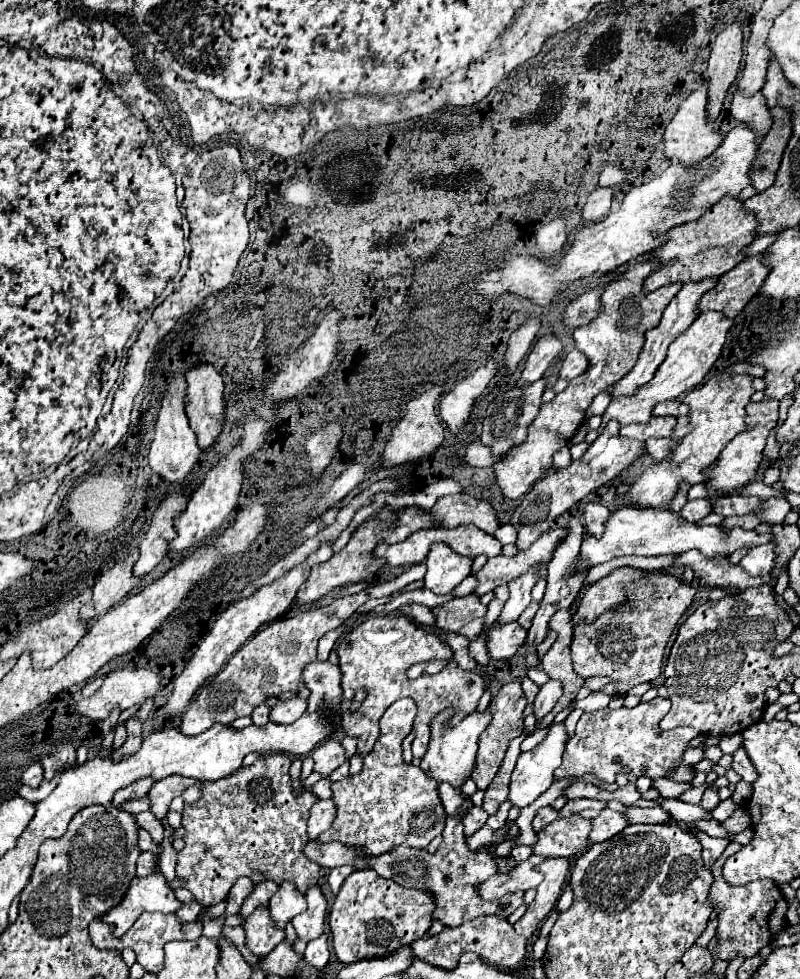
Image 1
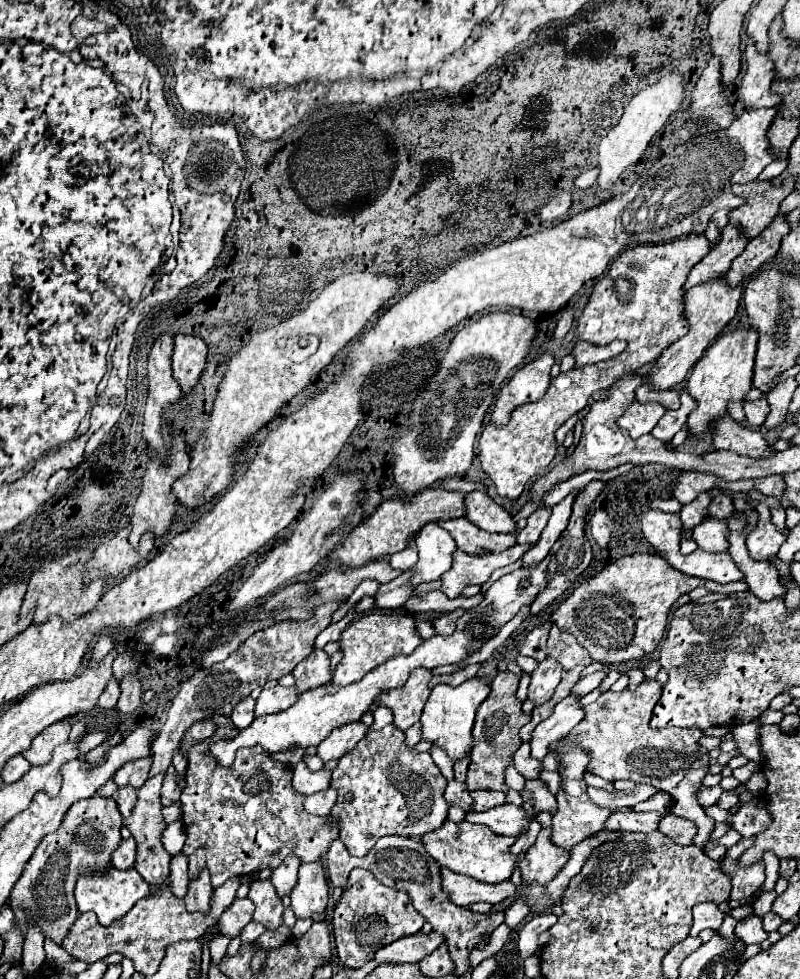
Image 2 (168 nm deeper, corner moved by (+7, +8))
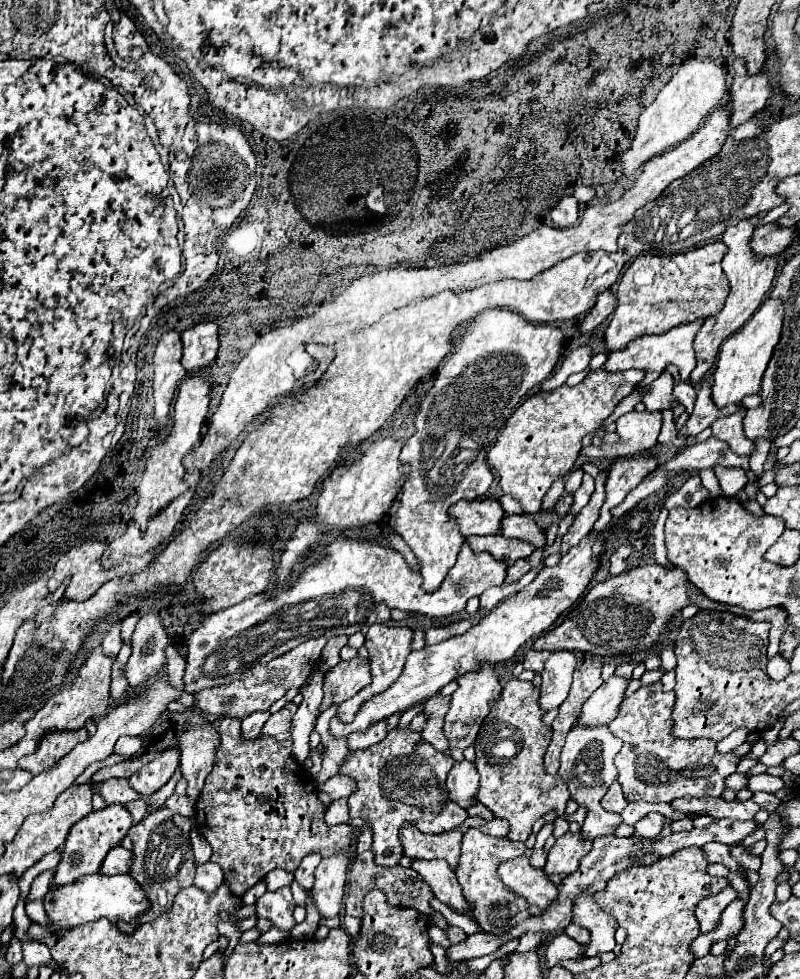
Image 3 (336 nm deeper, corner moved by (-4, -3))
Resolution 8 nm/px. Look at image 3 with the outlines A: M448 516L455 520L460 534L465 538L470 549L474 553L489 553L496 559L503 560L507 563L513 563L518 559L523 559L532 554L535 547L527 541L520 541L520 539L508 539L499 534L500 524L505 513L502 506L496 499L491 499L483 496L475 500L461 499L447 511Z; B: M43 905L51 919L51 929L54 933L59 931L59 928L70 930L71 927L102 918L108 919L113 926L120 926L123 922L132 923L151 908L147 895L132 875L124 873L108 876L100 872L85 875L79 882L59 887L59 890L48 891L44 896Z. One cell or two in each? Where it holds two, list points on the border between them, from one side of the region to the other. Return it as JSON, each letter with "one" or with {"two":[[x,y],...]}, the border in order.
{"A":{"two":[[498,534],[472,534],[464,537]]},"B":"one"}

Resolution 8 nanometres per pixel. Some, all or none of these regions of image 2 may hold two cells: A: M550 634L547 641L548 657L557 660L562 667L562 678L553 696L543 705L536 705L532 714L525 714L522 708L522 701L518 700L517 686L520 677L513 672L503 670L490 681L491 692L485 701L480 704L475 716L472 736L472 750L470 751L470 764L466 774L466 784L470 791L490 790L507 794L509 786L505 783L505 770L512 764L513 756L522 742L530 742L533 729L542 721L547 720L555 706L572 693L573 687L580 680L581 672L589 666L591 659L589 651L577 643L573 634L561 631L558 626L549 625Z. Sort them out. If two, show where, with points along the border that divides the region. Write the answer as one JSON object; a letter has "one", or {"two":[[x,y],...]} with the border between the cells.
{"A":{"two":[[530,715],[529,721],[518,732],[522,741]]}}

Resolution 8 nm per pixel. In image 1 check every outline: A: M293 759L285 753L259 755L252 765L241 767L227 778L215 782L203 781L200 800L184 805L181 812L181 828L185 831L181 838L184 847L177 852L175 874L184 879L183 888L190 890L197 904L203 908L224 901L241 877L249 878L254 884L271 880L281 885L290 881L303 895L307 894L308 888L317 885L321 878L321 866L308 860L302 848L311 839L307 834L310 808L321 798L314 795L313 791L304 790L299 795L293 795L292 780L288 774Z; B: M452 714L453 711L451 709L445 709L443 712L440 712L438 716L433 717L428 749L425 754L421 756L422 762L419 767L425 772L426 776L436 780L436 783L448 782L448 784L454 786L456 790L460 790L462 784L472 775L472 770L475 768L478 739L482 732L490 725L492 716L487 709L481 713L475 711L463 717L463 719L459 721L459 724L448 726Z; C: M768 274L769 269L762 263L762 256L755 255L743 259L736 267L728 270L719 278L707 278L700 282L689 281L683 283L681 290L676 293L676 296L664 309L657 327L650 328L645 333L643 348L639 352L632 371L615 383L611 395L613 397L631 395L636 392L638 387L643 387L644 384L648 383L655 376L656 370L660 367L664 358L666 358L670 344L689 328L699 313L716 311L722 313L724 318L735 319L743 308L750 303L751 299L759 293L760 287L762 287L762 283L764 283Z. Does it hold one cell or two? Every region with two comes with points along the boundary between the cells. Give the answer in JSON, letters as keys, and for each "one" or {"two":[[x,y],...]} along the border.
{"A":"one","B":"one","C":{"two":[[719,278],[698,300],[696,305],[698,313]]}}

